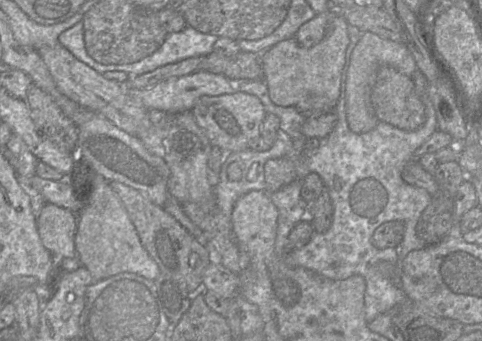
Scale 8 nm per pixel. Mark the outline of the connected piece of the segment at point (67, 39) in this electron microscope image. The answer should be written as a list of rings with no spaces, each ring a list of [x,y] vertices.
[[[79,21],[73,27],[64,31],[58,38],[58,43],[68,50],[76,59],[89,66],[99,74],[108,71],[121,71],[130,74],[130,70],[135,67],[145,67],[145,65],[137,61],[131,64],[124,65],[103,65],[92,59],[86,52],[83,36],[83,23]]]

